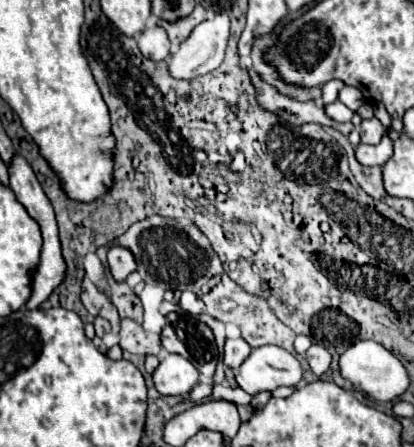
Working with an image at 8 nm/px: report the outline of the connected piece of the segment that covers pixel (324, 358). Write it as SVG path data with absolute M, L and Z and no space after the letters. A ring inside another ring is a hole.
M312 345L308 349L308 353L306 353L306 359L308 359L310 369L320 377L320 375L324 375L328 371L332 357L330 357L330 353L322 345Z

